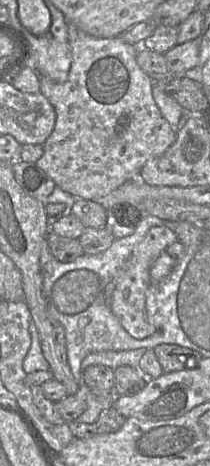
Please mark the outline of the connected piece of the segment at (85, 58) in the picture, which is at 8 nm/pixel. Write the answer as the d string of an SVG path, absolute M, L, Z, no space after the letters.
M68 23L68 43L72 53L72 64L67 80L63 83L57 83L46 76L39 75L40 92L54 107L56 122L51 135L43 144L44 153L36 164L55 182L56 186L74 196L75 199L99 200L125 183L139 180L139 175L144 164L149 159L163 154L174 143L176 132L163 117L154 101L152 95L153 81L137 64L136 57L139 47L124 42L120 37L92 37L71 23Z

